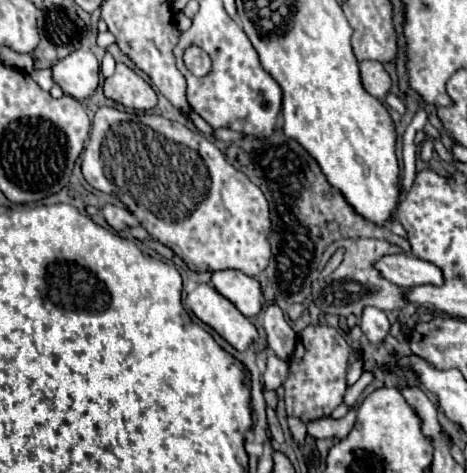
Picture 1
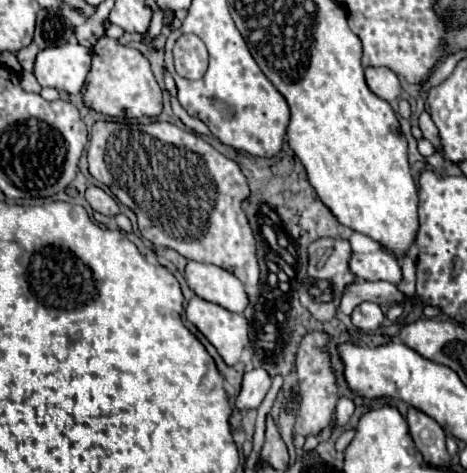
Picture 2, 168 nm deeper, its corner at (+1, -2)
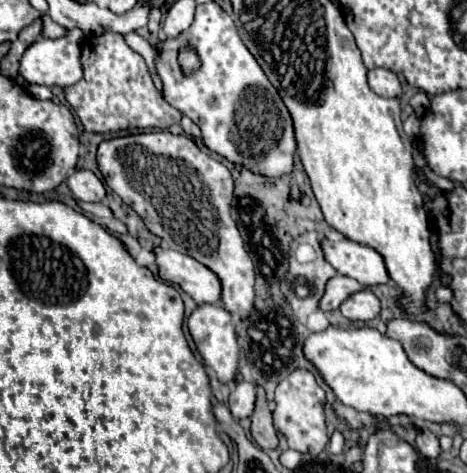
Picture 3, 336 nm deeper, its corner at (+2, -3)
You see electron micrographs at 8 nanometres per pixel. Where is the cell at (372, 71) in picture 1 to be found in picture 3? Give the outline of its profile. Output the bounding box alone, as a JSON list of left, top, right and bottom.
[368,69,402,97]

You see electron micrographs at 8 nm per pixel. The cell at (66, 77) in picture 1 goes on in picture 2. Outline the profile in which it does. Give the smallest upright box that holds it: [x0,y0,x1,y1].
[33,44,91,94]

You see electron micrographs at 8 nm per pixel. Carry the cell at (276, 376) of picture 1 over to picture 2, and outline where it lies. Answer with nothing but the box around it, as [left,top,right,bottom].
[235,368,271,410]

